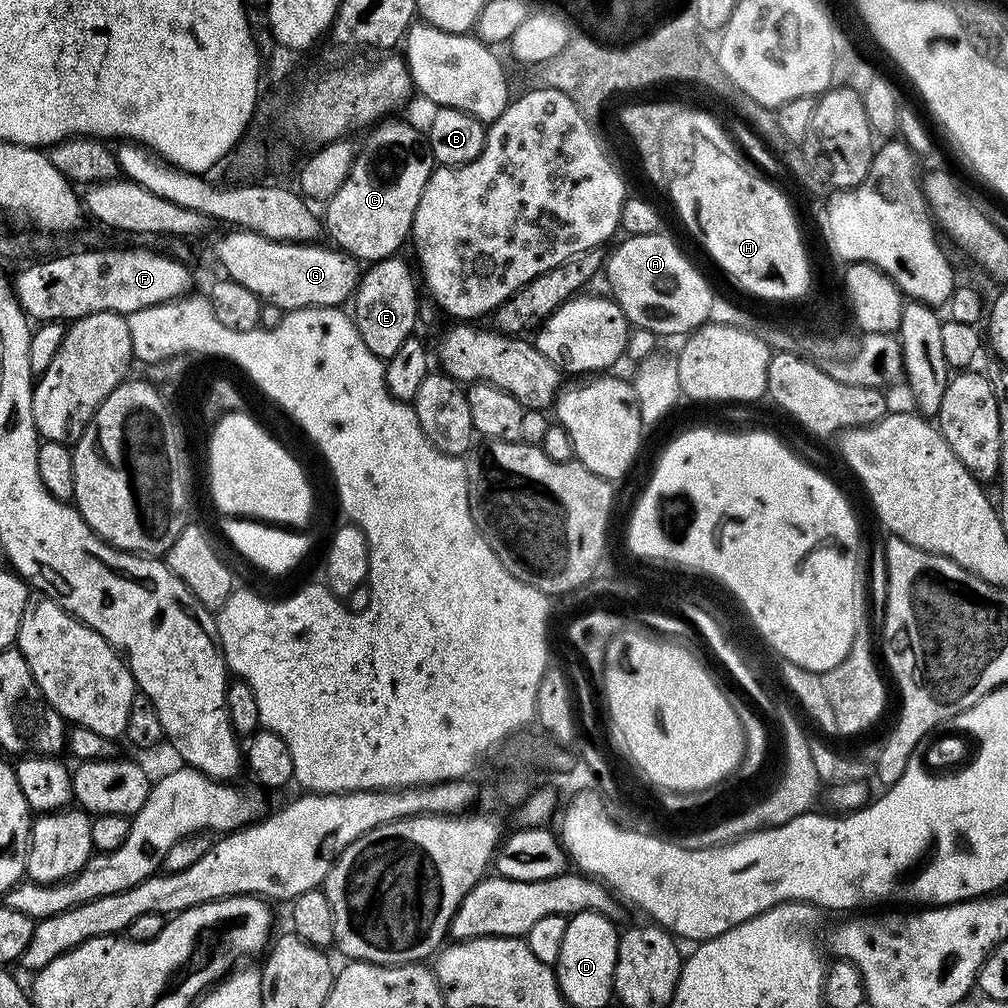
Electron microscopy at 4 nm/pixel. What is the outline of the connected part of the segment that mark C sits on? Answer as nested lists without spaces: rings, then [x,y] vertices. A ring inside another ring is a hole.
[[[388,118],[383,121],[385,123],[381,126],[381,128],[376,128],[372,133],[369,134],[368,137],[364,140],[364,145],[359,145],[358,151],[355,153],[352,169],[348,172],[348,177],[346,178],[346,182],[342,182],[342,186],[338,190],[338,194],[334,194],[332,199],[327,201],[326,208],[328,208],[328,214],[325,218],[324,216],[324,226],[326,232],[332,236],[332,241],[337,247],[349,254],[349,256],[353,256],[353,258],[362,261],[362,262],[371,262],[374,260],[382,260],[388,256],[395,255],[399,250],[400,246],[405,244],[405,242],[409,239],[412,230],[412,222],[414,218],[414,210],[418,210],[418,202],[422,198],[422,190],[426,190],[426,182],[430,178],[430,174],[432,173],[434,167],[434,161],[432,158],[432,152],[428,148],[428,141],[426,139],[425,133],[423,131],[420,132],[415,128],[412,124],[407,124],[404,120],[390,120],[394,118]]]

